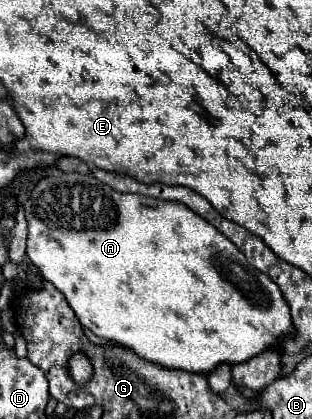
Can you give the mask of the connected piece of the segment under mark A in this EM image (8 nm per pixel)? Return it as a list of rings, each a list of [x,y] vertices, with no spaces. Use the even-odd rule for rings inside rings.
[[[62,173],[62,175],[52,175],[44,177],[36,183],[32,189],[28,201],[24,203],[24,213],[28,221],[28,259],[40,269],[40,273],[56,285],[58,291],[64,293],[68,305],[74,309],[78,321],[90,329],[94,335],[108,339],[108,341],[118,341],[124,347],[130,347],[136,351],[146,361],[158,363],[168,369],[184,369],[192,373],[212,373],[218,365],[228,363],[244,363],[254,355],[260,355],[262,351],[274,349],[280,345],[284,337],[294,337],[294,325],[292,325],[292,315],[290,307],[282,295],[278,293],[276,283],[258,271],[256,267],[248,267],[246,275],[246,257],[244,253],[230,243],[216,227],[212,227],[206,219],[190,211],[186,205],[176,203],[176,201],[162,201],[162,199],[148,199],[144,195],[132,195],[132,193],[118,193],[112,191],[112,187],[104,187],[94,175],[82,175],[82,173]]]

